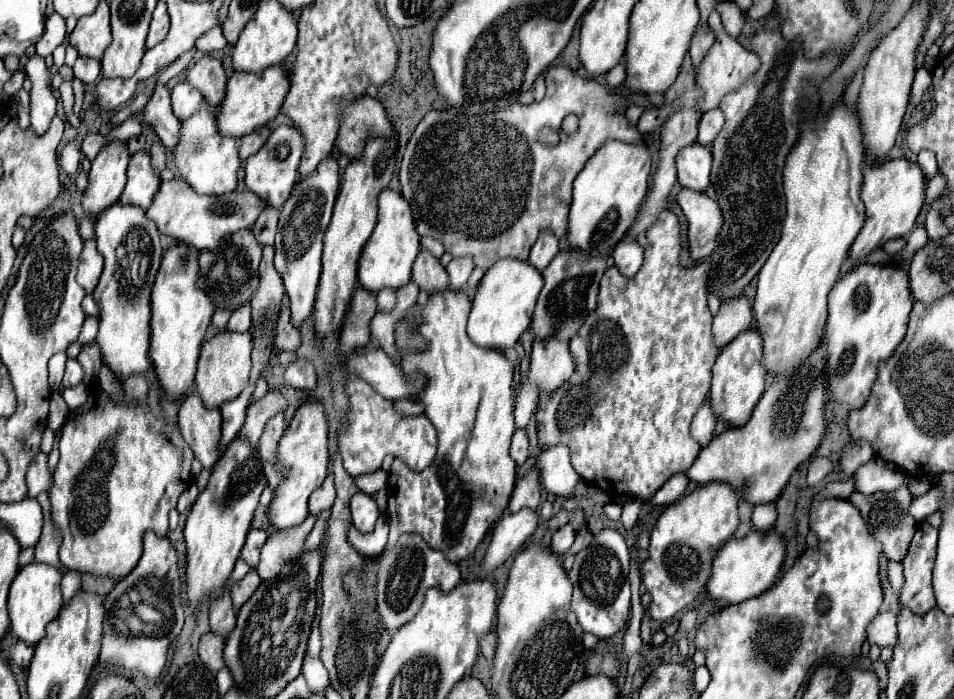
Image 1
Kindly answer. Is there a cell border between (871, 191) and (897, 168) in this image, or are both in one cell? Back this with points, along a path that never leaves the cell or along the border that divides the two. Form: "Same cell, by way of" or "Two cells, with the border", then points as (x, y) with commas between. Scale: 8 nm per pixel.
Same cell, by way of (873, 181)

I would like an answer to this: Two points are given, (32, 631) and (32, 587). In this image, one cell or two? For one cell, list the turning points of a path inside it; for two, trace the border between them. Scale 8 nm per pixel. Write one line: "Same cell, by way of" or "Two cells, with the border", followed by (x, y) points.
Same cell, by way of (30, 609)

